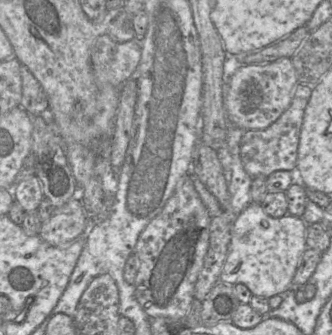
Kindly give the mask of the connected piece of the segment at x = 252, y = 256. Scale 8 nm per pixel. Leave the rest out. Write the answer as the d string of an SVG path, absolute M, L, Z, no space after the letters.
M251 202L234 218L220 282L244 284L252 295L267 299L285 294L291 289L299 259L307 248L306 229L307 224L302 217L291 214L272 217L265 213L261 204Z

